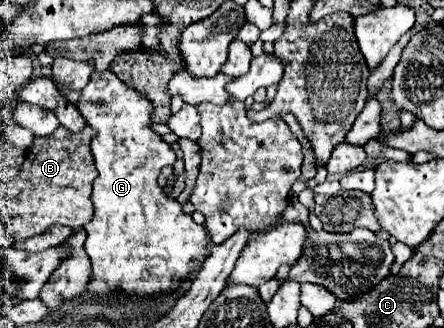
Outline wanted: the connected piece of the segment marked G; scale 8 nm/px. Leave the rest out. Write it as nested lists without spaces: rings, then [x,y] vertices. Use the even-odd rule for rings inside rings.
[[[94,71],[90,83],[82,91],[80,99],[80,113],[88,125],[92,125],[98,133],[92,139],[92,155],[96,161],[98,177],[92,183],[92,203],[94,203],[94,217],[86,231],[84,249],[92,261],[92,281],[88,293],[92,297],[108,297],[116,291],[124,291],[130,297],[138,299],[152,299],[158,295],[176,293],[184,281],[192,275],[192,261],[204,261],[208,257],[208,231],[194,223],[190,215],[182,213],[182,205],[176,199],[164,195],[162,187],[158,185],[158,175],[162,167],[174,165],[176,155],[168,143],[160,139],[150,129],[150,113],[152,103],[144,99],[136,89],[126,87],[112,71]]]

